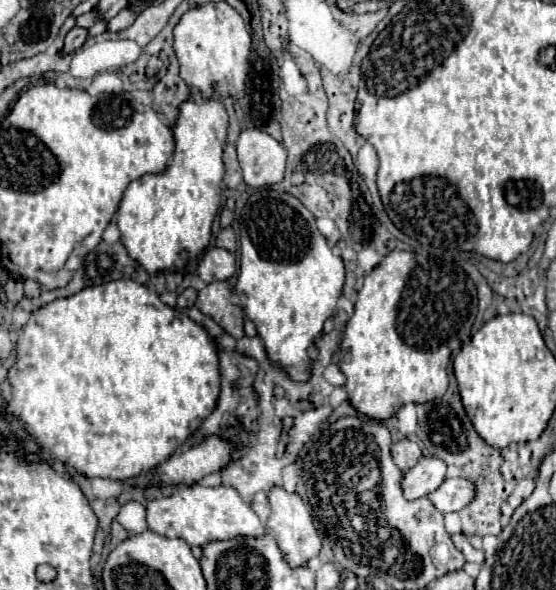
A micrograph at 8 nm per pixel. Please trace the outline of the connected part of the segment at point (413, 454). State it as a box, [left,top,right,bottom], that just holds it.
[391,439,423,471]

